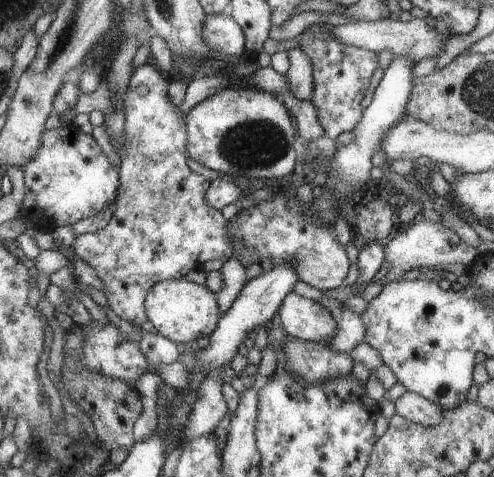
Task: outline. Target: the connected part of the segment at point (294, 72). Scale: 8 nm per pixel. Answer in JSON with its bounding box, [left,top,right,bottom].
[285,47,313,101]

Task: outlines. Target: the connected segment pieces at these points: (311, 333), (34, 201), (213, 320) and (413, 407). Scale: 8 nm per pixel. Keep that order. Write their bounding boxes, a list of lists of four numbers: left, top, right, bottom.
[[277,293,335,341],[20,127,120,231],[145,279,221,344],[395,392,443,427]]

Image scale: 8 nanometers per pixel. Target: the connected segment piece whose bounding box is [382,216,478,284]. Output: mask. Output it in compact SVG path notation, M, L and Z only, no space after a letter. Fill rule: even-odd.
M422 216L414 220L409 228L394 236L385 247L386 259L390 261L391 267L384 278L385 284L392 282L402 274L415 268L436 268L456 263L464 266L472 265L478 256L476 248L466 245L456 233L446 228L442 223L428 222Z

